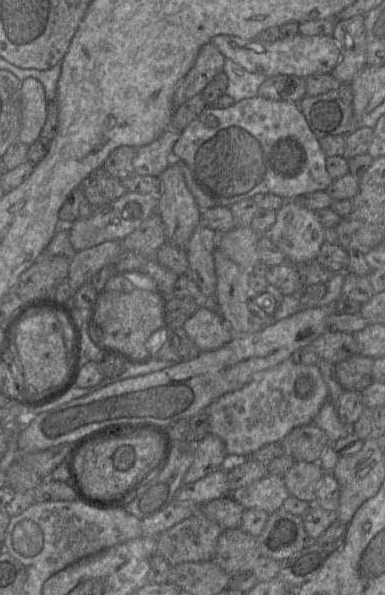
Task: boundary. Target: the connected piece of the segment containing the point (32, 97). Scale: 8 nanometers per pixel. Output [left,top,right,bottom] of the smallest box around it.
[19,77,47,146]

